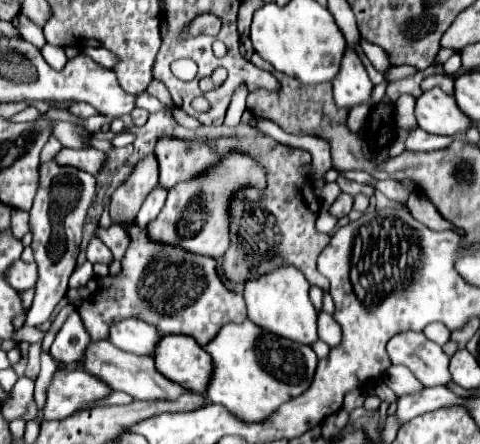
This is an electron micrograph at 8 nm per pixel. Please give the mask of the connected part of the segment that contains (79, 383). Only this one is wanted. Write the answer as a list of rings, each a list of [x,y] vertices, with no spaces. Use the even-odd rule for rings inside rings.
[[[57,370],[47,390],[47,404],[43,416],[45,420],[63,420],[79,410],[91,408],[95,402],[107,398],[111,392],[111,386],[107,386],[101,378],[87,374],[85,370]]]

